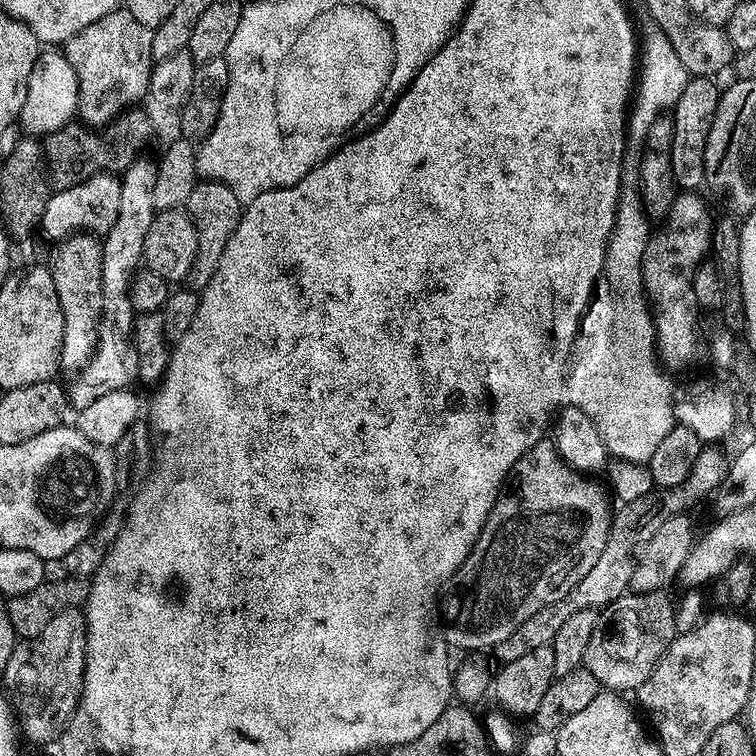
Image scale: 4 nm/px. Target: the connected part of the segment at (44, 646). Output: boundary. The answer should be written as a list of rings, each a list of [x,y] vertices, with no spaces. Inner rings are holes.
[[[67,608],[62,614],[50,618],[42,634],[38,634],[33,640],[17,643],[2,676],[3,679],[8,679],[8,684],[12,687],[10,703],[15,723],[23,739],[25,736],[26,739],[33,740],[36,744],[48,744],[51,740],[56,742],[63,737],[68,721],[76,713],[76,708],[80,704],[80,695],[84,689],[84,656],[88,652],[89,643],[86,616],[80,608]]]

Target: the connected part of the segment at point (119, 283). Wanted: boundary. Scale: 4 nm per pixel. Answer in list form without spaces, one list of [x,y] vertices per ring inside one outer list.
[[[137,155],[136,159],[130,162],[130,166],[124,169],[120,185],[122,186],[122,199],[118,206],[118,218],[114,220],[114,226],[103,237],[104,253],[102,254],[102,310],[103,318],[100,319],[100,337],[96,343],[94,354],[90,362],[84,367],[83,372],[75,377],[76,380],[70,384],[70,404],[73,409],[79,410],[90,406],[94,398],[102,398],[104,394],[118,392],[123,388],[131,389],[138,380],[138,354],[132,341],[132,321],[134,313],[130,306],[128,293],[132,286],[132,274],[141,267],[144,258],[144,243],[146,233],[154,222],[158,209],[154,206],[154,185],[158,179],[159,163],[155,159]]]

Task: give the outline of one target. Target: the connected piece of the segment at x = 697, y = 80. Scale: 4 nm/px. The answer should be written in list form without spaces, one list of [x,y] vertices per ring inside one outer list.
[[[693,76],[688,81],[686,90],[682,90],[682,98],[671,109],[672,149],[670,150],[670,166],[675,187],[680,190],[700,190],[706,181],[706,142],[710,138],[710,126],[714,126],[714,114],[720,105],[722,88],[710,76]]]

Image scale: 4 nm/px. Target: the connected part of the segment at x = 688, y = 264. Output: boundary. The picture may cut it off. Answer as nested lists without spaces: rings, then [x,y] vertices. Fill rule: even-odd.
[[[680,194],[672,200],[662,222],[664,225],[648,237],[641,268],[644,295],[650,305],[652,325],[656,328],[654,352],[659,363],[672,373],[690,367],[700,352],[702,312],[696,303],[692,283],[696,267],[705,263],[713,245],[714,216],[708,213],[700,194]]]

